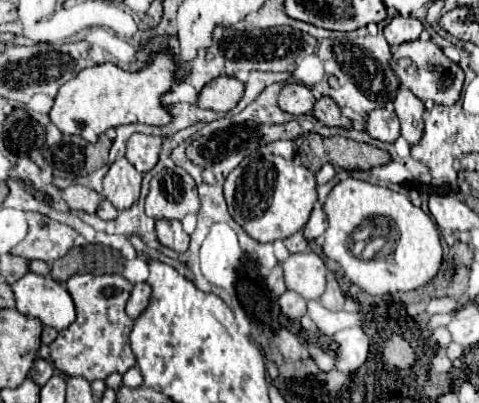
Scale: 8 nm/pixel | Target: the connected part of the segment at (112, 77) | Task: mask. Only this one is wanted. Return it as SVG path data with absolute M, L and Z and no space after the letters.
M169 48L155 52L145 68L137 72L123 70L113 62L85 68L59 88L49 118L63 134L79 134L87 142L97 142L99 134L123 124L165 126L173 120L173 114L163 104L163 96L171 92L177 70L179 66Z

